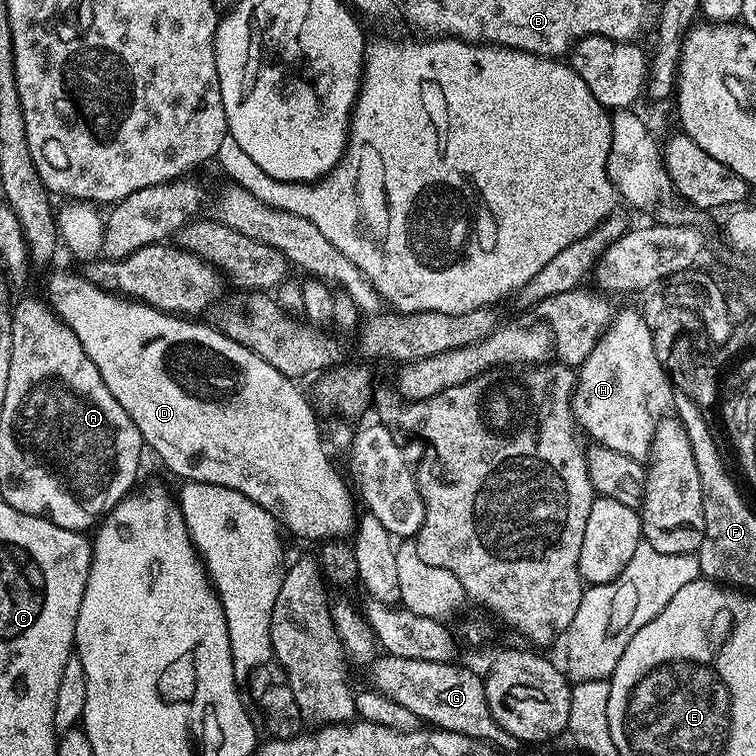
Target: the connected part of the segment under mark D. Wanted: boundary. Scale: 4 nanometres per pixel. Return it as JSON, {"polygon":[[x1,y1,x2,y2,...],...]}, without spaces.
{"polygon":[[83,275,78,276,52,276,48,280,48,292,52,295,50,307,70,330,82,342,82,350,98,366,98,374,102,374,102,382,114,394,114,398,130,414,134,426,138,426,141,441,148,444,154,451,158,452,163,458,165,464,172,470,176,476,181,476,181,481,187,482,210,482,220,486,230,486,232,490,238,490,250,498,250,502,258,502,262,510,266,510,281,525,284,524,296,536,301,536,304,540,316,540,323,542,325,540,339,541,341,538,348,538,353,535,357,525,358,511,356,504,352,501,352,492,347,484,336,474,335,468,328,462,328,452,324,449,325,437,320,437,320,430,316,426,316,414,312,410,311,404,302,393,296,389,297,381,290,376,282,375,270,362,258,358,246,346,242,346,237,340,231,340,225,336,219,327,211,328,208,324,195,324,192,318,181,318,176,314,161,312,160,309,152,307,143,302,129,302,119,295,109,291,104,291,98,285,89,282]]}

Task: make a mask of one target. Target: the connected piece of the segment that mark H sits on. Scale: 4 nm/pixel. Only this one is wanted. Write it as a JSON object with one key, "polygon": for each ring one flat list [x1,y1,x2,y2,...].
{"polygon":[[632,308,626,309,625,312,617,311,607,330,597,338,590,354,578,366,572,390,572,414,575,423,581,429,584,427,593,436,591,439,595,443,610,450,618,450,618,454,626,454,639,461,647,457,654,430,658,422,665,419,667,412,664,411,674,396,674,389,654,350,652,329,653,325,643,311,636,309,635,312]]}

